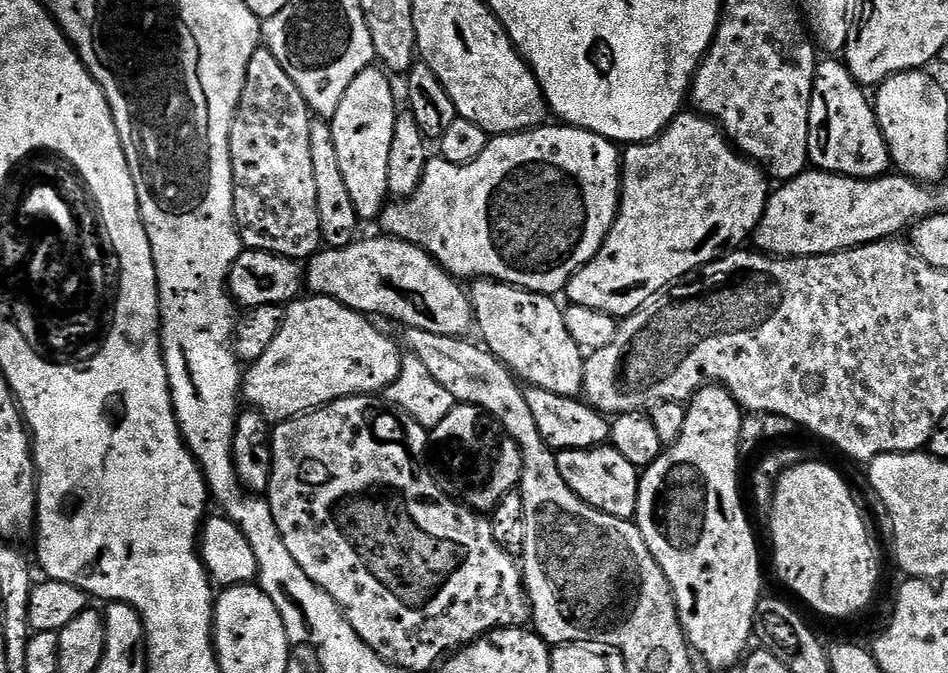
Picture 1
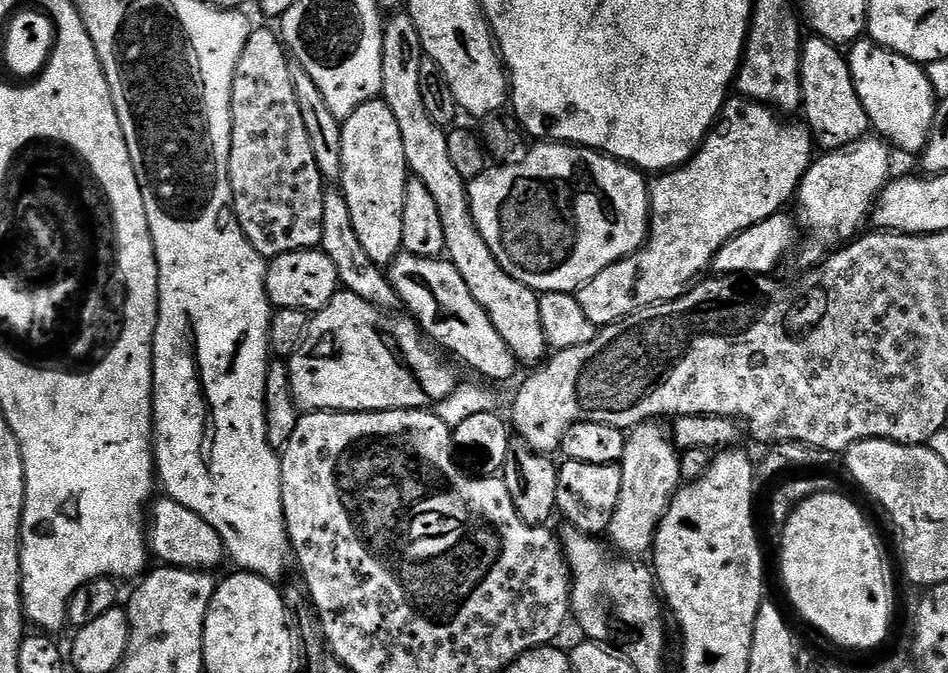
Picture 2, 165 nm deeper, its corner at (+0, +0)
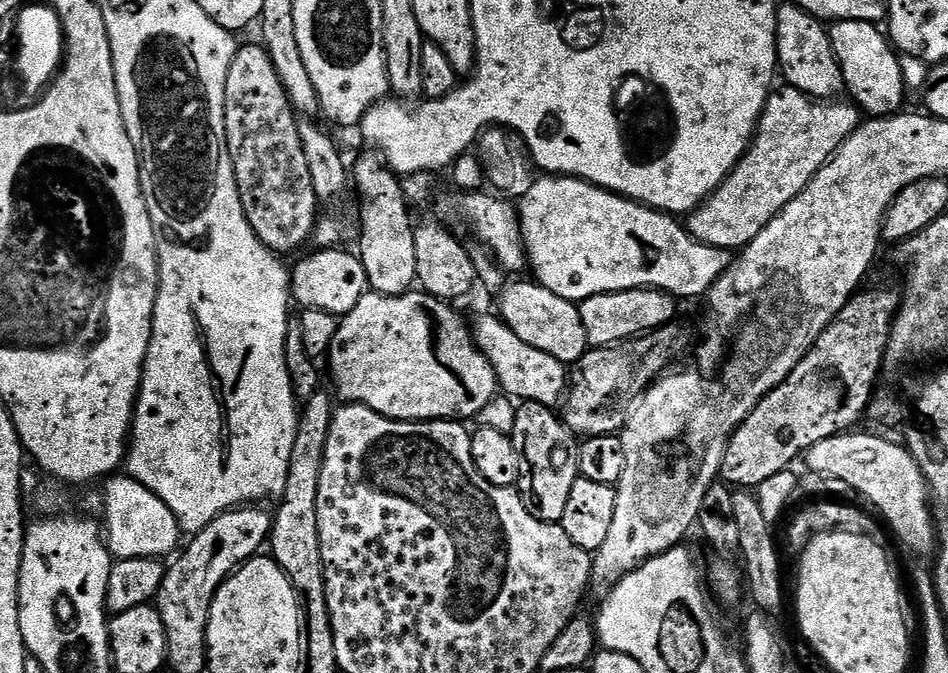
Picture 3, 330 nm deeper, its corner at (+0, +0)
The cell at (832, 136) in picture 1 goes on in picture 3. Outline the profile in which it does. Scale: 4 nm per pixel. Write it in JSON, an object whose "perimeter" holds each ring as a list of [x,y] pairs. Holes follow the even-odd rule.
{"perimeter":[[[795,2],[781,3],[776,10],[776,59],[778,72],[783,83],[789,88],[796,88],[821,102],[831,101],[839,92],[845,91],[844,79],[838,58],[834,54],[834,46],[828,37],[828,28],[816,17],[802,10]]]}

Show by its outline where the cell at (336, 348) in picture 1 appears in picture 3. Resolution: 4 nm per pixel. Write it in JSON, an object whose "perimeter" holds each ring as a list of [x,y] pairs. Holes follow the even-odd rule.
{"perimeter":[[[371,290],[364,293],[362,298],[358,298],[358,306],[350,310],[340,320],[338,332],[334,334],[332,348],[329,349],[326,363],[332,367],[332,384],[336,387],[335,395],[341,396],[341,401],[354,404],[364,404],[370,410],[382,414],[391,420],[455,420],[457,422],[467,421],[475,418],[485,406],[498,394],[496,375],[490,366],[490,362],[482,354],[482,350],[476,344],[476,338],[471,327],[464,325],[464,320],[455,312],[453,305],[447,300],[440,300],[436,296],[431,296],[429,292],[423,290],[409,290],[401,296],[387,296],[381,292]]]}

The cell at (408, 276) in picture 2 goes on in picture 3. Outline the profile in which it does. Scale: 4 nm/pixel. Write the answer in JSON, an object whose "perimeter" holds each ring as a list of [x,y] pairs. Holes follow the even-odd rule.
{"perimeter":[[[496,314],[478,317],[474,323],[474,335],[477,346],[494,370],[497,385],[509,397],[549,406],[561,403],[570,384],[570,372],[565,364],[558,362],[558,358],[542,354],[542,350],[534,350],[534,346],[526,346],[526,342],[522,342],[522,338],[518,338],[518,334],[514,334],[514,330],[510,330],[510,326],[506,326]]]}

